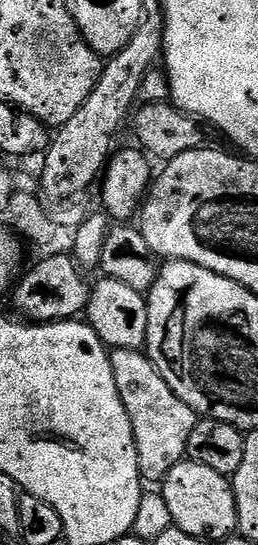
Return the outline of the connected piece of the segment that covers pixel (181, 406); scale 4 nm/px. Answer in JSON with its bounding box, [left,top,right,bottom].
[111,348,198,481]

